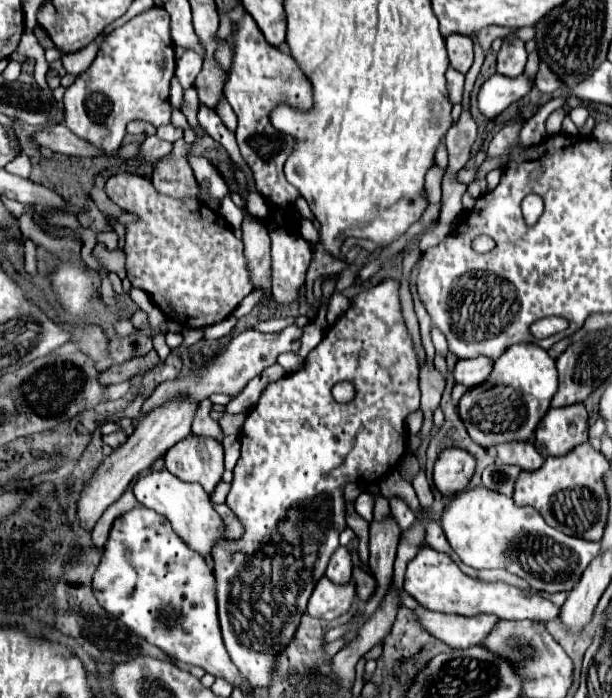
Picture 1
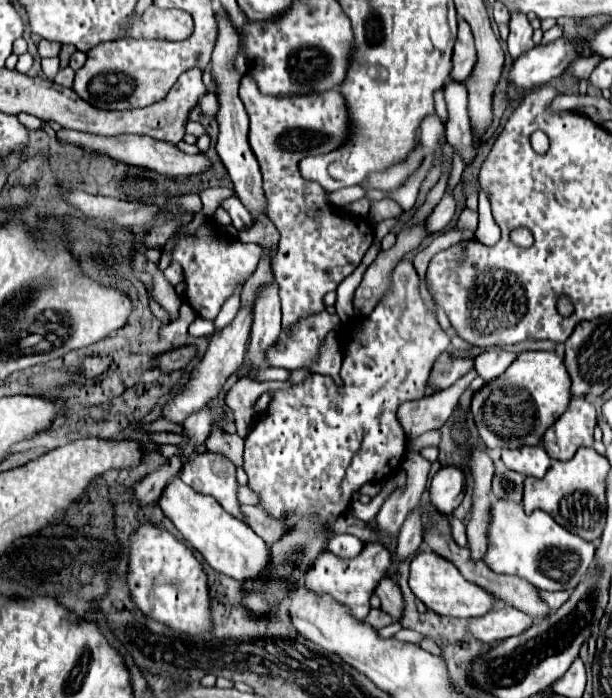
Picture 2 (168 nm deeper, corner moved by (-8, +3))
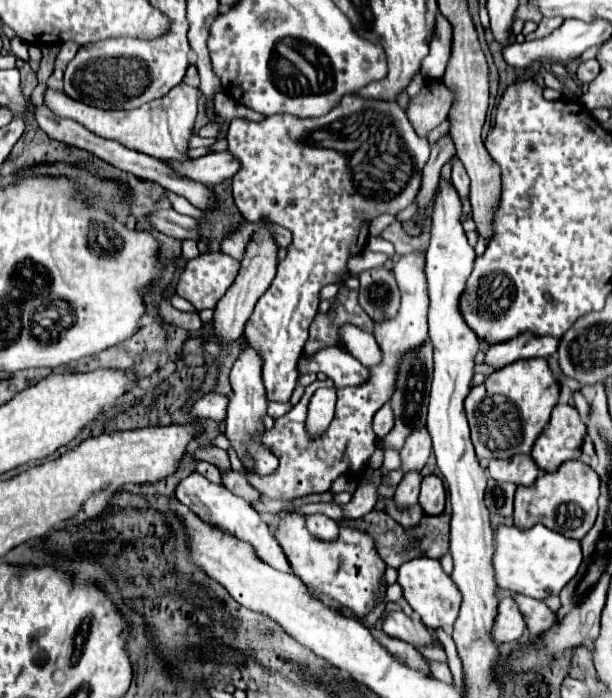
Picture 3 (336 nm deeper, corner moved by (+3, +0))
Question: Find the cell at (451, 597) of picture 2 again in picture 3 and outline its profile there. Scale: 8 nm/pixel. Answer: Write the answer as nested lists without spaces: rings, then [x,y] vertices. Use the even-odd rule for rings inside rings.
[[[418,557],[418,559],[404,563],[398,569],[398,583],[402,585],[404,599],[420,615],[420,619],[426,627],[438,629],[438,627],[452,627],[454,625],[458,611],[460,611],[460,591],[454,587],[452,579],[442,571],[442,567],[436,559]]]

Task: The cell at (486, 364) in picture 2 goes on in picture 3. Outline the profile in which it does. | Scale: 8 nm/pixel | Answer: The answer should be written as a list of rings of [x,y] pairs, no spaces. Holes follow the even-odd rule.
[[[522,333],[506,343],[490,345],[484,365],[492,369],[502,369],[518,359],[530,359],[530,357],[550,357],[558,349],[556,337],[540,337],[532,333]]]

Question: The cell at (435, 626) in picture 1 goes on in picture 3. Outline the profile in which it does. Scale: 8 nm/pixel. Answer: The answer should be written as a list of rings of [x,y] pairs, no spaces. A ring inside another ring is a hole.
[[[504,597],[498,605],[498,615],[494,619],[494,625],[492,625],[492,639],[496,643],[510,643],[510,641],[516,641],[522,637],[526,629],[526,623],[514,603],[512,597]]]

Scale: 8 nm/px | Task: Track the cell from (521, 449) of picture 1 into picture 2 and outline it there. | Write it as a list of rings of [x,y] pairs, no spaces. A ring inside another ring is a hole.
[[[523,446],[517,450],[507,450],[503,452],[501,460],[509,470],[533,478],[543,478],[551,466],[551,458],[541,446]]]

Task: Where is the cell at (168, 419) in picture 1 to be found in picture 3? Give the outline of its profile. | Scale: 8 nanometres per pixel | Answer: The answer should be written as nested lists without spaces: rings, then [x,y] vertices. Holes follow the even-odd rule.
[[[264,229],[256,231],[256,235],[252,237],[246,255],[240,263],[240,271],[238,277],[234,279],[232,287],[226,291],[226,295],[218,301],[216,309],[214,309],[214,319],[212,319],[212,331],[218,337],[218,343],[222,347],[228,347],[230,343],[238,341],[244,335],[244,327],[252,315],[252,309],[256,305],[256,299],[260,299],[260,295],[264,295],[264,291],[270,287],[274,275],[276,275],[276,253],[278,247],[272,239],[272,235]]]

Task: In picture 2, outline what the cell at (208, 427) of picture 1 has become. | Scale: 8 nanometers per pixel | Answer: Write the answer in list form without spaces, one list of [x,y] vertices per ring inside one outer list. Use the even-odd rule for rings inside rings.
[[[215,426],[215,432],[211,432],[205,444],[209,452],[229,458],[237,468],[243,466],[243,438],[241,436],[227,434],[219,426]]]

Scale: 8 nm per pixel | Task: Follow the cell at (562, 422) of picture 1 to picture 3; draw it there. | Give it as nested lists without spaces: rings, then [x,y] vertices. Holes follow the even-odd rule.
[[[556,405],[550,423],[544,427],[532,447],[532,459],[542,471],[556,471],[568,459],[580,459],[586,425],[576,407]]]

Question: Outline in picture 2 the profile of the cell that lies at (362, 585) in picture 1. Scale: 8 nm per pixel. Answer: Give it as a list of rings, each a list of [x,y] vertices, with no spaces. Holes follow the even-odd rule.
[[[385,576],[379,582],[375,594],[381,598],[381,610],[385,610],[393,620],[401,620],[401,616],[403,616],[403,594],[401,594],[399,586],[395,584],[395,580]]]

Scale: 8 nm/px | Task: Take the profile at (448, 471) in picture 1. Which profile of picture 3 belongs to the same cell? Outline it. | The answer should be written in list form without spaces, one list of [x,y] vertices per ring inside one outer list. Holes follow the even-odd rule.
[[[428,475],[422,479],[420,489],[420,507],[426,511],[426,515],[440,515],[444,511],[444,499],[446,489],[438,475]]]

